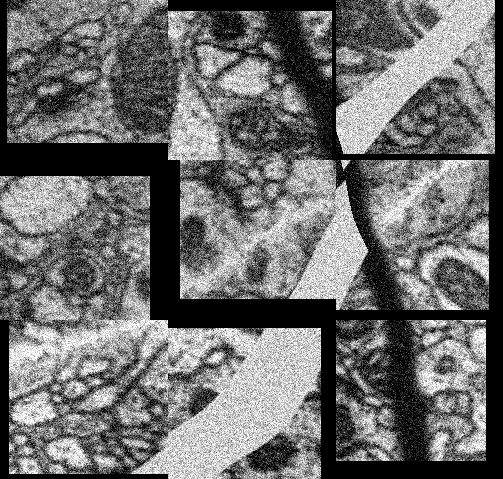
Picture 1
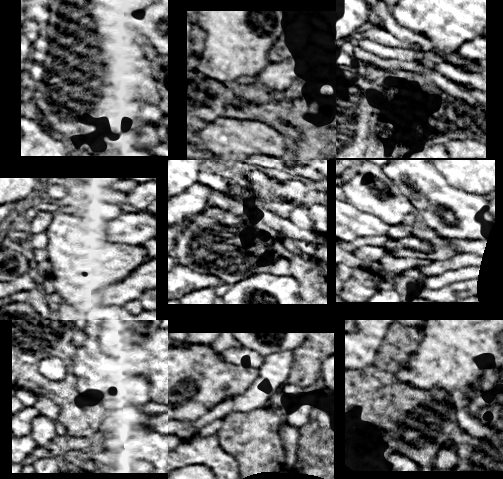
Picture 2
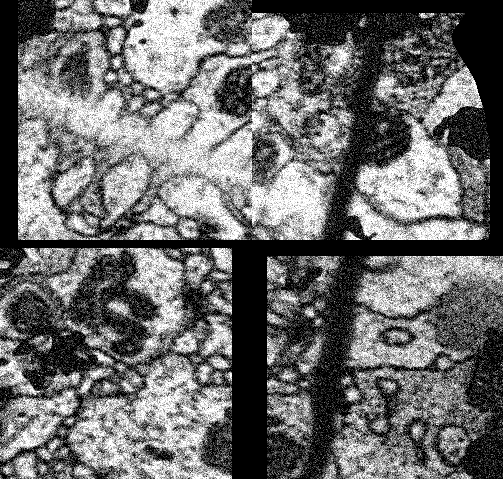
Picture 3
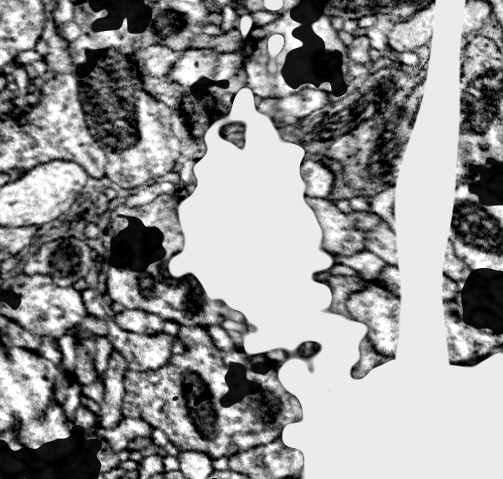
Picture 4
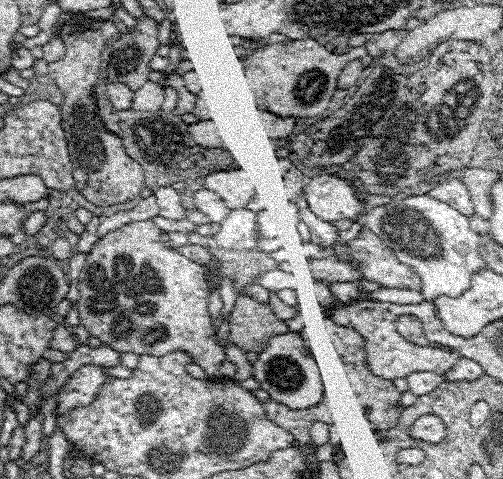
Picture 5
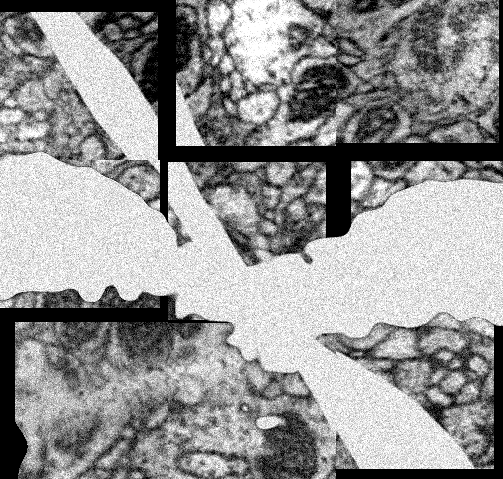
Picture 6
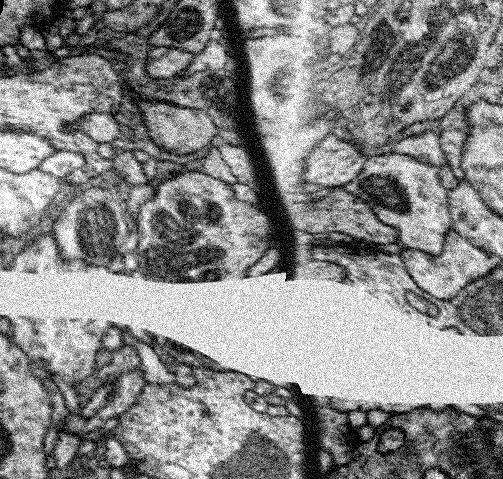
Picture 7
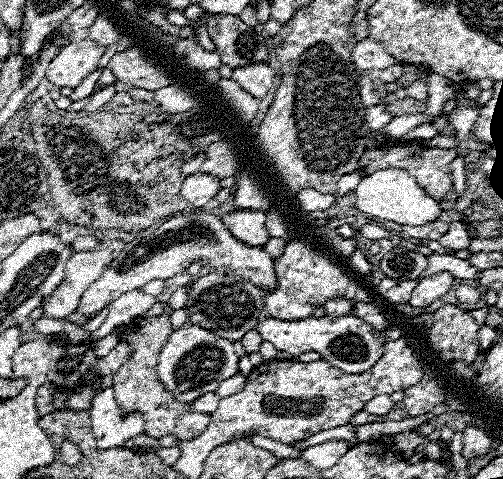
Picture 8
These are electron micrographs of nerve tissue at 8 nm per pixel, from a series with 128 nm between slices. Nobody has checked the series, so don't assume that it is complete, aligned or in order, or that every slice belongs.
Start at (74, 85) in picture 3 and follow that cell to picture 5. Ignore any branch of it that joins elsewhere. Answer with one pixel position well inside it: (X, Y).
(130, 64)

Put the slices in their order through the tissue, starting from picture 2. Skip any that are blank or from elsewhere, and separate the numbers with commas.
2, 8, 1, 4, 5, 7, 3, 6

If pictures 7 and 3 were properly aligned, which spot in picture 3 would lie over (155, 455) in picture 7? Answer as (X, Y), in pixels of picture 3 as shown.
(115, 459)

